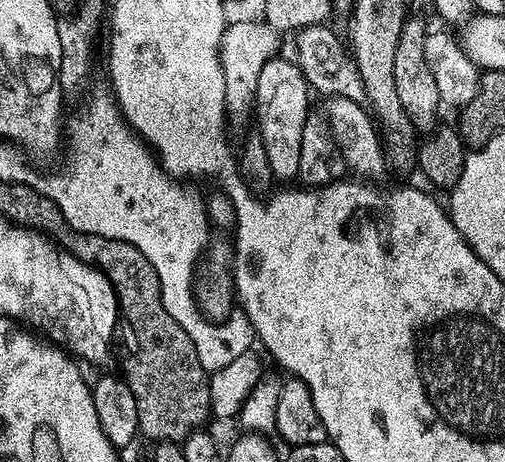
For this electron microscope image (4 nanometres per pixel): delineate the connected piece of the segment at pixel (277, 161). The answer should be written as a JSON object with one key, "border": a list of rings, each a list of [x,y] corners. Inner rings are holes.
{"border":[[[275,57],[263,65],[259,73],[257,86],[257,102],[255,104],[255,119],[257,115],[256,132],[261,136],[263,149],[267,152],[267,162],[271,165],[274,180],[297,179],[299,173],[299,153],[303,142],[303,125],[311,114],[309,95],[311,88],[303,77],[300,67],[292,58]]]}

